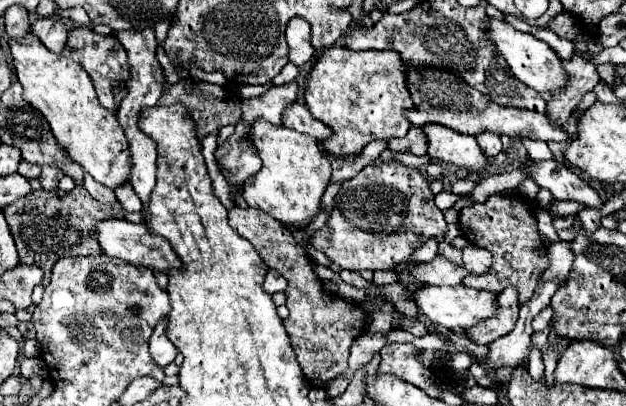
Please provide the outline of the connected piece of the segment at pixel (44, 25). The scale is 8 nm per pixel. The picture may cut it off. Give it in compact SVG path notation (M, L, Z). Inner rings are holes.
M37 18L31 24L33 36L37 36L51 52L63 52L67 44L67 28L53 18Z

